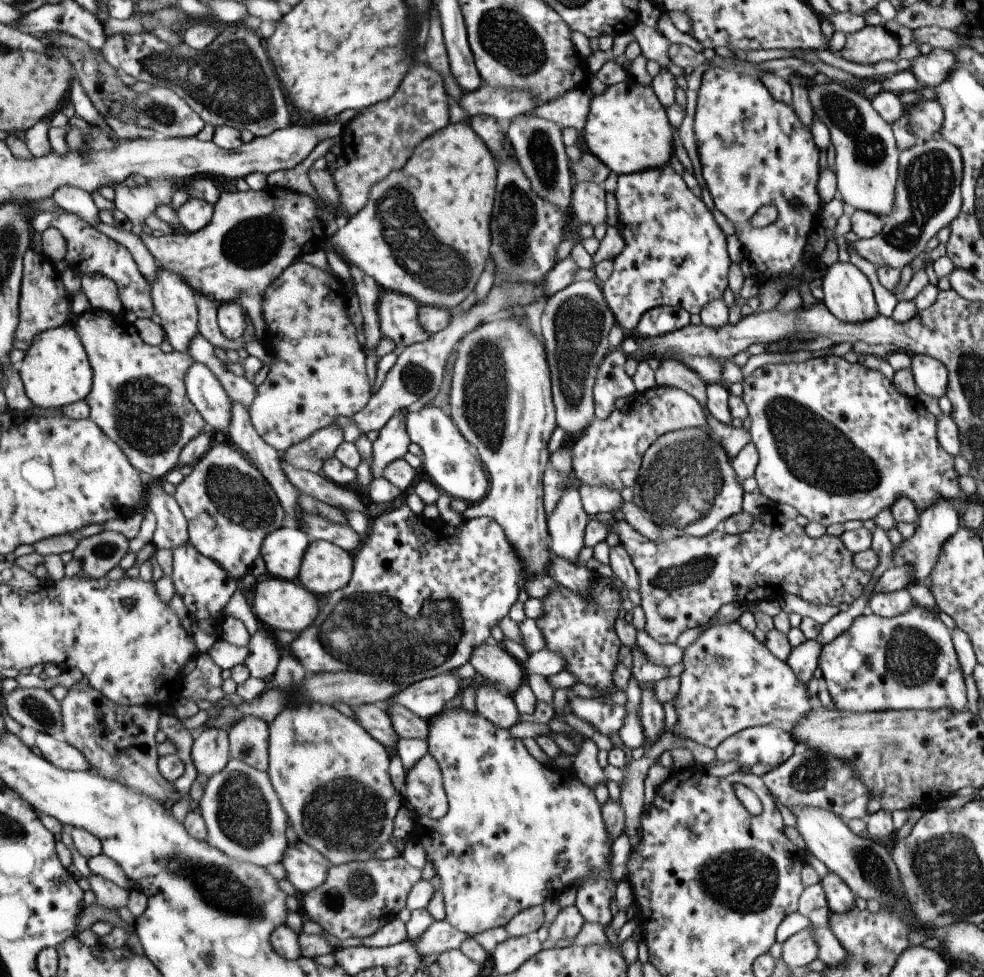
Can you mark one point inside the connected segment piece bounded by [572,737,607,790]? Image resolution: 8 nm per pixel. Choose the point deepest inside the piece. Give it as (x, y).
(585, 764)

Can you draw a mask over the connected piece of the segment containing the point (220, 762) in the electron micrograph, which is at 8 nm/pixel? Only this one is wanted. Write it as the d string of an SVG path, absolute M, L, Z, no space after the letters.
M206 728L194 742L191 758L199 774L209 777L225 770L232 760L228 732Z

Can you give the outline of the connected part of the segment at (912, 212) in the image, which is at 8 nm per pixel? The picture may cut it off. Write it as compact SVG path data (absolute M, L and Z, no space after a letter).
M915 140L906 150L898 152L897 184L895 184L895 200L893 208L883 222L880 233L871 239L859 239L851 242L853 250L874 267L889 266L901 269L911 263L911 260L926 249L926 244L937 231L959 215L961 209L960 181L962 178L962 161L959 150L945 140Z

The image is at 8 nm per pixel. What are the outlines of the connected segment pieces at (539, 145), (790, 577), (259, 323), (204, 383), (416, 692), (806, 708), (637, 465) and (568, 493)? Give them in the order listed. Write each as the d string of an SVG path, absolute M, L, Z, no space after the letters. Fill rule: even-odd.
M532 113L516 117L507 124L508 138L517 152L523 170L531 178L535 192L557 208L563 208L563 212L571 214L575 177L572 162L565 152L563 130L559 124Z
M775 506L759 514L753 514L749 528L740 534L726 534L720 527L701 537L682 535L665 536L661 542L651 542L637 529L631 528L627 521L615 521L609 513L591 516L590 520L601 520L619 537L619 543L625 548L630 562L637 572L639 580L638 593L641 596L640 607L645 614L644 632L657 644L674 643L677 637L690 628L708 622L720 606L732 602L755 604L761 600L781 602L787 594L799 597L813 605L839 606L848 605L859 597L863 588L870 582L872 572L861 571L853 565L853 552L849 552L841 543L840 537L823 534L819 538L809 538L804 528L787 520L779 514ZM663 599L675 602L675 616L665 620L667 614L659 608Z
M283 188L250 189L248 192L225 192L214 206L215 213L211 223L198 233L184 232L155 238L151 234L141 234L143 244L155 256L160 268L169 272L179 272L187 278L191 288L197 292L209 294L219 302L239 302L246 311L248 318L256 330L256 339L260 342L267 336L267 322L263 318L263 294L271 287L283 272L294 264L298 257L315 250L323 251L325 225L317 216L317 209L321 206L327 213L339 220L339 208L325 204L325 198L319 197L319 202L311 196L293 192Z
M202 363L193 364L187 372L185 388L212 433L218 431L228 437L233 401L211 368Z
M453 672L442 673L402 689L383 704L386 711L395 704L411 710L424 720L431 720L445 709L445 704L456 698L461 691L461 678Z
M736 621L729 624L711 622L709 626L705 626L695 641L683 648L680 662L683 670L679 676L679 691L675 698L677 702L672 702L675 704L677 722L671 732L679 732L701 746L715 749L729 736L745 728L765 724L779 724L783 729L791 730L795 724L799 724L799 720L810 715L811 698L807 695L807 684L801 684L801 680L785 662L774 658L752 633L743 630Z
M656 386L636 395L634 403L636 405L623 414L616 409L608 419L594 418L584 435L575 440L572 448L573 468L583 480L583 485L607 486L615 491L630 488L637 482L647 448L659 436L683 428L705 427L705 412L699 402L677 388Z
M567 486L569 488L565 490L561 502L549 517L551 549L555 556L586 568L586 564L581 562L581 552L584 548L583 534L589 518L583 511L579 486Z

